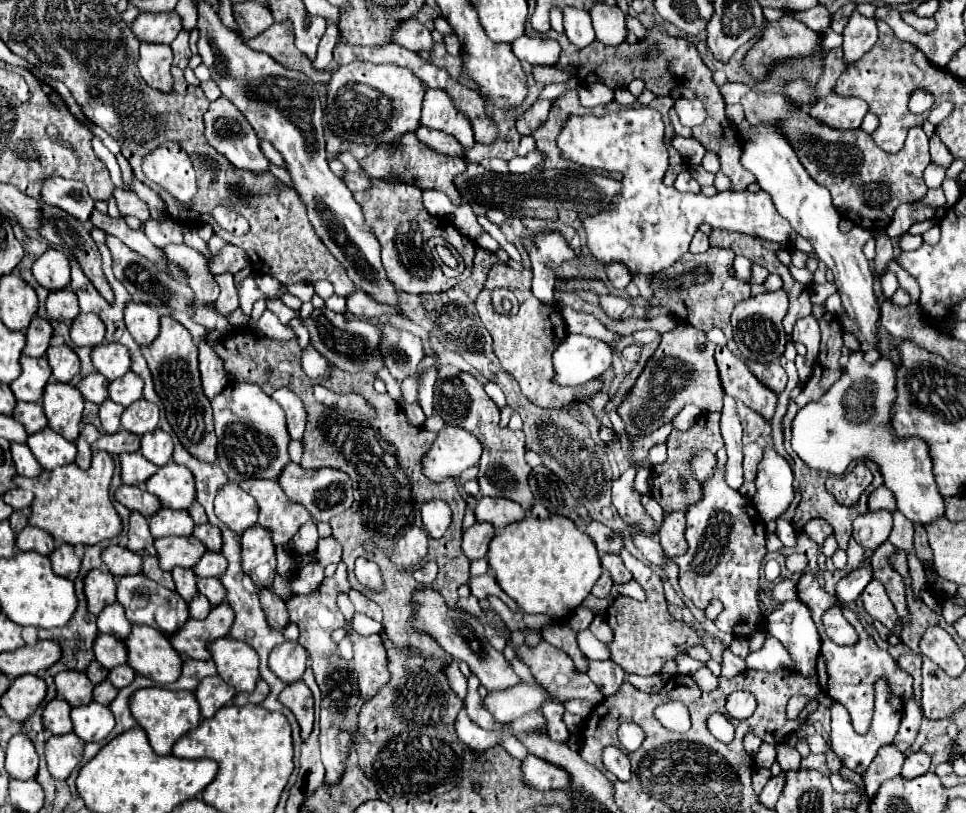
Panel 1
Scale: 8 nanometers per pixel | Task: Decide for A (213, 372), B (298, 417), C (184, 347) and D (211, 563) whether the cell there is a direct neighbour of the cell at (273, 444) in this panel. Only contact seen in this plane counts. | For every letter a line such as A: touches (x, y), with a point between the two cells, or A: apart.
A: touches (220, 391)
B: touches (284, 414)
C: touches (214, 430)
D: apart

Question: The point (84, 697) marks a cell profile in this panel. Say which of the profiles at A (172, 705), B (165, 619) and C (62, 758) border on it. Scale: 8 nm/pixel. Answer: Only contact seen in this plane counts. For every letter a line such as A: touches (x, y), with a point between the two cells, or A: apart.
A: apart
B: apart
C: apart

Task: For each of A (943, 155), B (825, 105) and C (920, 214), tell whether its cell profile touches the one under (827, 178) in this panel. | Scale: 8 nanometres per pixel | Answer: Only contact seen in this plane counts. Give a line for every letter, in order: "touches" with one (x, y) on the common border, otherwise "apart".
A: touches (929, 149)
B: touches (827, 124)
C: touches (896, 209)

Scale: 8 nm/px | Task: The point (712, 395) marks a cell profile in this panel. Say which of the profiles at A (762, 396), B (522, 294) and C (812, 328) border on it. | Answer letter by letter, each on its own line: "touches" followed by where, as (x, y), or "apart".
A: touches (718, 371)
B: touches (670, 330)
C: apart

